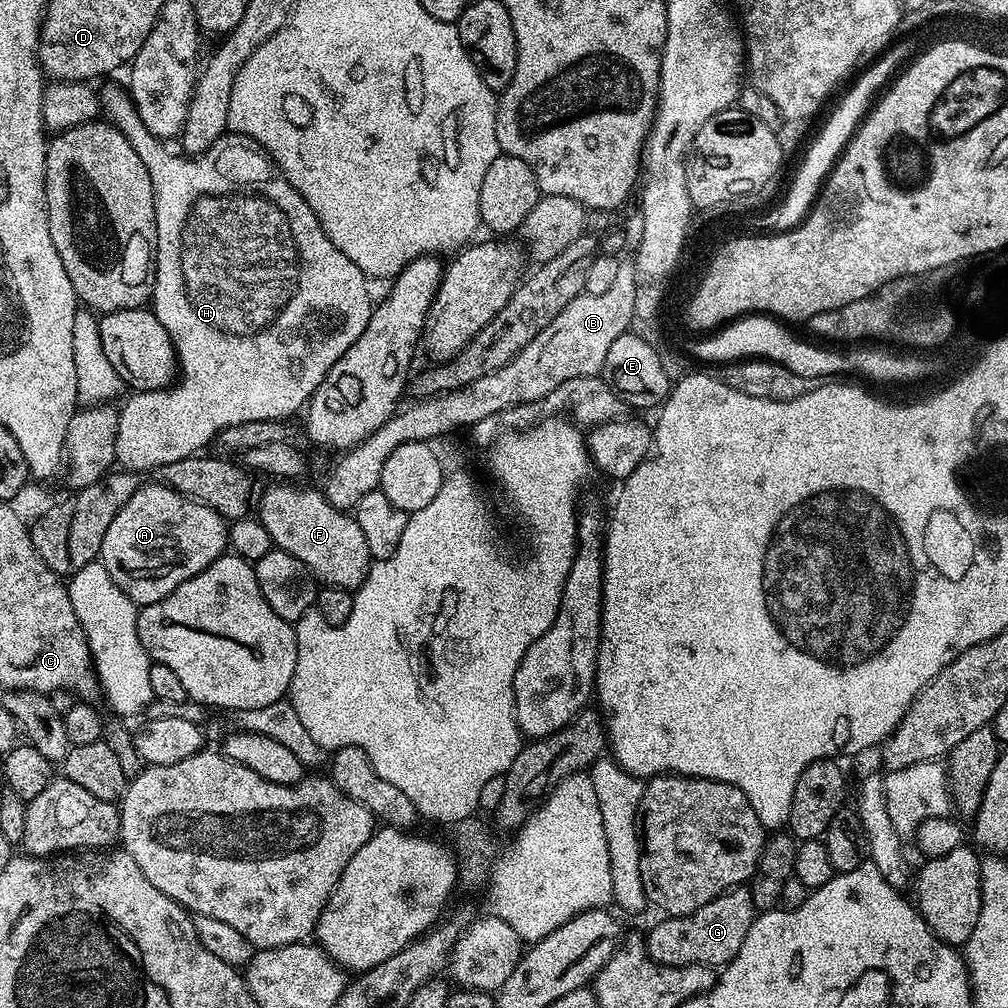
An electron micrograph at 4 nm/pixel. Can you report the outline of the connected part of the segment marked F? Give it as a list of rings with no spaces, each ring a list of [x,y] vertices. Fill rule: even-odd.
[[[292,482],[273,485],[258,496],[258,519],[262,526],[266,526],[266,534],[270,534],[273,545],[286,554],[294,554],[294,558],[306,565],[321,585],[349,590],[359,588],[368,576],[373,559],[370,546],[366,546],[366,534],[362,534],[362,526],[358,526],[355,515],[336,509],[323,491],[296,488],[300,486]]]

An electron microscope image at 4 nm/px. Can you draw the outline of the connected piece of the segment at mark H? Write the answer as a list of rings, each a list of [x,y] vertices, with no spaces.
[[[120,86],[120,88],[108,88],[105,92],[99,93],[100,103],[102,105],[103,115],[106,117],[107,123],[113,124],[120,133],[126,138],[126,142],[130,142],[130,146],[134,146],[134,154],[138,154],[138,158],[142,158],[142,166],[146,166],[146,174],[150,174],[150,186],[154,186],[154,218],[156,219],[156,242],[154,245],[154,279],[152,281],[152,299],[150,301],[150,311],[158,318],[158,322],[162,322],[162,326],[166,328],[166,334],[170,336],[170,342],[176,351],[176,363],[178,365],[179,376],[178,379],[171,386],[167,388],[159,388],[153,392],[138,392],[133,391],[132,397],[125,402],[124,405],[119,405],[118,408],[118,438],[116,439],[116,464],[121,469],[134,472],[137,474],[151,473],[158,466],[166,466],[170,462],[178,462],[187,456],[195,456],[201,450],[207,449],[212,443],[218,433],[226,427],[238,426],[239,423],[244,422],[262,422],[263,420],[272,421],[287,421],[287,416],[292,416],[296,411],[299,413],[301,409],[307,405],[308,400],[314,394],[314,390],[320,385],[324,375],[327,374],[331,364],[338,362],[338,358],[342,358],[342,354],[346,354],[346,350],[350,350],[350,346],[362,334],[362,330],[366,330],[366,326],[372,317],[372,310],[374,307],[374,299],[368,293],[368,284],[370,285],[369,277],[364,275],[362,270],[358,270],[358,266],[354,266],[354,262],[350,262],[350,258],[346,258],[346,254],[342,254],[342,250],[338,250],[334,246],[334,242],[330,242],[330,238],[326,238],[326,234],[320,228],[318,218],[314,214],[314,210],[310,210],[310,206],[306,206],[306,198],[302,198],[302,194],[298,194],[298,190],[294,190],[294,186],[281,173],[280,169],[272,163],[267,152],[264,151],[261,145],[257,144],[255,139],[251,136],[243,136],[240,132],[229,131],[227,134],[220,136],[218,142],[214,142],[214,146],[210,146],[210,150],[199,154],[179,154],[175,156],[172,152],[167,152],[165,141],[161,140],[159,136],[150,134],[150,130],[146,130],[146,126],[142,126],[142,118],[138,118],[138,110],[134,106],[131,96],[128,95],[127,87]]]

